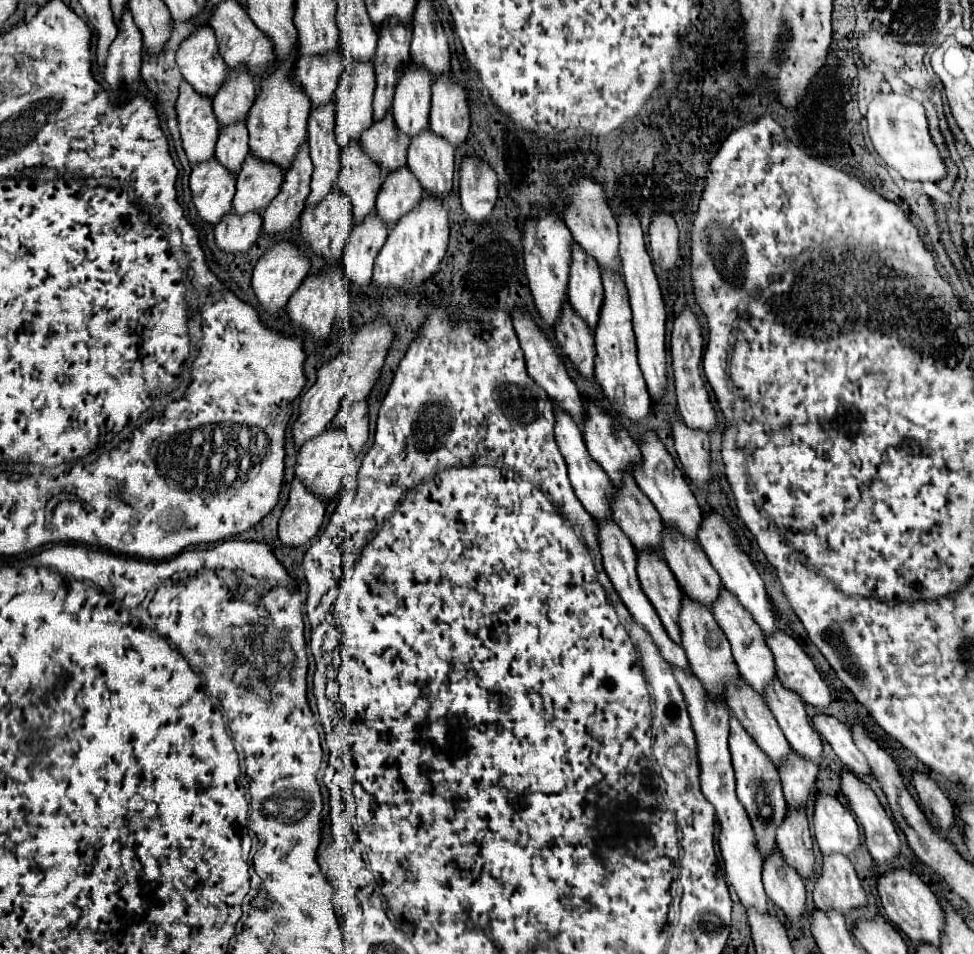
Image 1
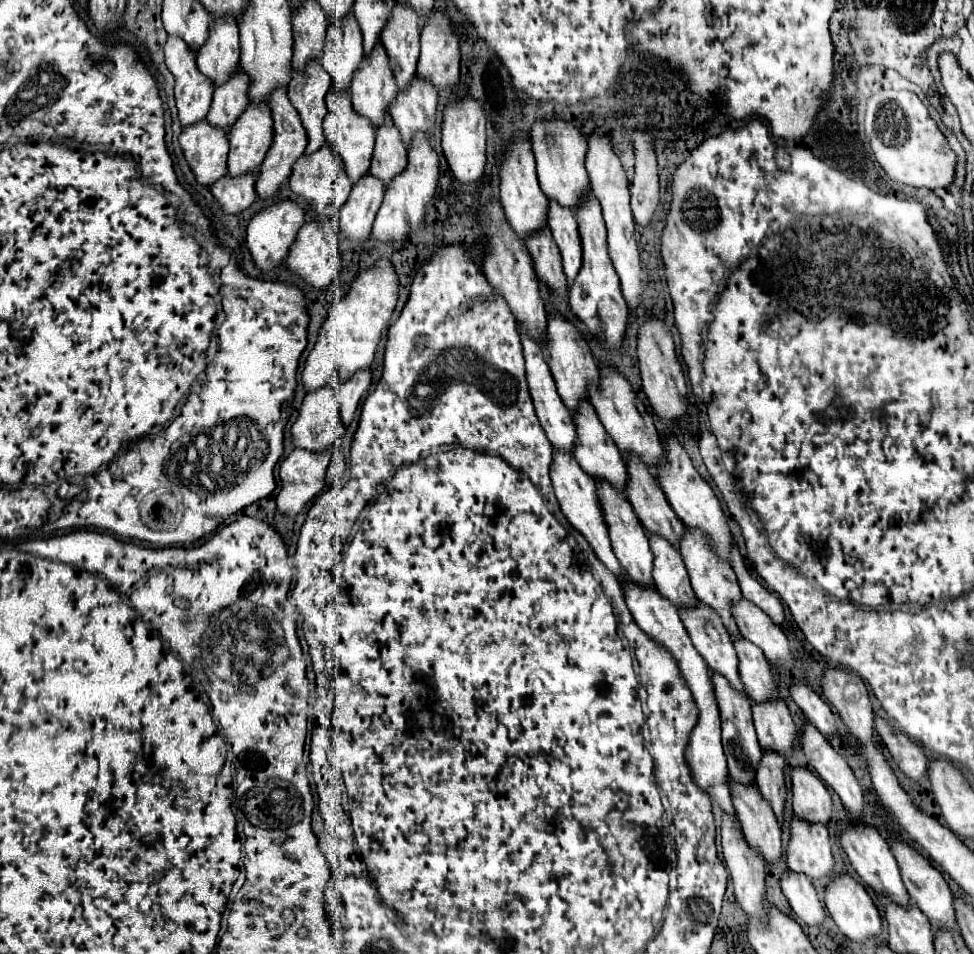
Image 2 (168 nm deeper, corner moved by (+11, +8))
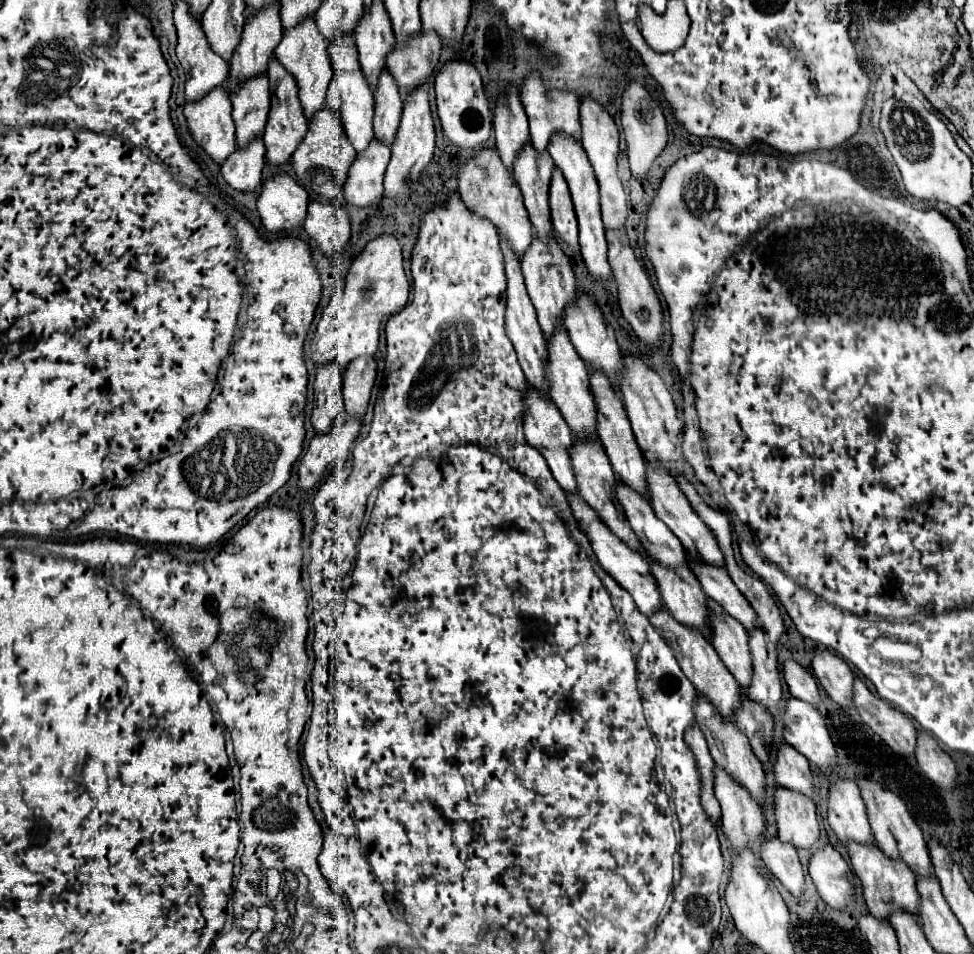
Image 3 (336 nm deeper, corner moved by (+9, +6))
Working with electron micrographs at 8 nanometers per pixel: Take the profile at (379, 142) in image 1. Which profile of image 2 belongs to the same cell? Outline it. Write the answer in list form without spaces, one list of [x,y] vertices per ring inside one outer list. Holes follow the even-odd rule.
[[[384,46],[374,50],[374,58],[362,60],[362,70],[354,76],[354,86],[350,88],[350,98],[354,112],[368,118],[374,128],[380,128],[390,114],[390,106],[398,94],[394,86],[394,76],[390,74],[390,64]]]

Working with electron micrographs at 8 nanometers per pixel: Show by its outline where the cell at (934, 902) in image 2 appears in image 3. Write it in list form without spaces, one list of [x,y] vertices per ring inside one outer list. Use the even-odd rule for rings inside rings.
[[[864,776],[858,778],[858,788],[860,788],[862,800],[866,804],[868,822],[870,822],[870,828],[874,832],[874,838],[876,838],[878,846],[890,858],[904,860],[912,868],[914,874],[932,874],[932,864],[930,864],[930,854],[928,854],[924,834],[918,828],[918,824],[914,822],[914,818],[910,816],[910,812],[906,810],[906,804],[902,802],[902,798],[898,794],[886,790],[884,786],[880,786],[878,782],[874,782],[870,778],[864,778]]]

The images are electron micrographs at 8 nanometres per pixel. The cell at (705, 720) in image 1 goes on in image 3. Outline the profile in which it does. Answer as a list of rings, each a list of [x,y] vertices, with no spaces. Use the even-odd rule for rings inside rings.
[[[566,494],[566,498],[568,498],[568,504],[570,504],[570,508],[572,508],[572,514],[574,514],[574,518],[576,518],[580,530],[588,536],[588,540],[590,540],[590,544],[592,544],[592,550],[594,550],[594,554],[596,554],[600,566],[602,566],[614,580],[618,580],[618,584],[620,584],[624,590],[628,590],[628,592],[632,594],[632,598],[634,598],[634,602],[636,602],[636,606],[640,608],[642,614],[652,616],[652,614],[662,606],[662,600],[660,600],[660,592],[658,592],[658,588],[656,588],[656,580],[652,580],[652,576],[650,576],[650,572],[648,572],[648,562],[646,562],[636,550],[628,548],[622,540],[618,540],[618,536],[614,536],[614,534],[608,530],[608,526],[602,524],[600,516],[594,512],[592,506],[586,504],[586,500],[584,500],[580,494],[576,494],[576,496]]]

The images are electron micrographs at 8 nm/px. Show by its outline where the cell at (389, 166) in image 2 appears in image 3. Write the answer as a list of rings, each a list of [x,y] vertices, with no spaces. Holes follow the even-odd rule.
[[[388,68],[382,70],[378,84],[374,88],[374,134],[380,142],[392,144],[396,136],[396,128],[400,124],[400,112],[402,112],[402,98],[398,92],[398,84],[388,72]]]

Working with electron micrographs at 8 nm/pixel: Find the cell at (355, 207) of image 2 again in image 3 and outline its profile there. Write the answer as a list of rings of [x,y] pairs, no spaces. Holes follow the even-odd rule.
[[[376,138],[364,152],[356,154],[348,172],[348,180],[344,182],[344,198],[348,204],[370,206],[372,202],[378,202],[382,198],[382,182],[388,160],[390,148]]]

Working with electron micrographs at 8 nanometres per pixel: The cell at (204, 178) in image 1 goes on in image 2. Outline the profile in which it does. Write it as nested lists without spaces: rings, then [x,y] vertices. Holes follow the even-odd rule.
[[[206,120],[198,122],[182,130],[180,146],[198,184],[210,188],[218,178],[226,176],[228,136],[222,130],[210,130]]]

